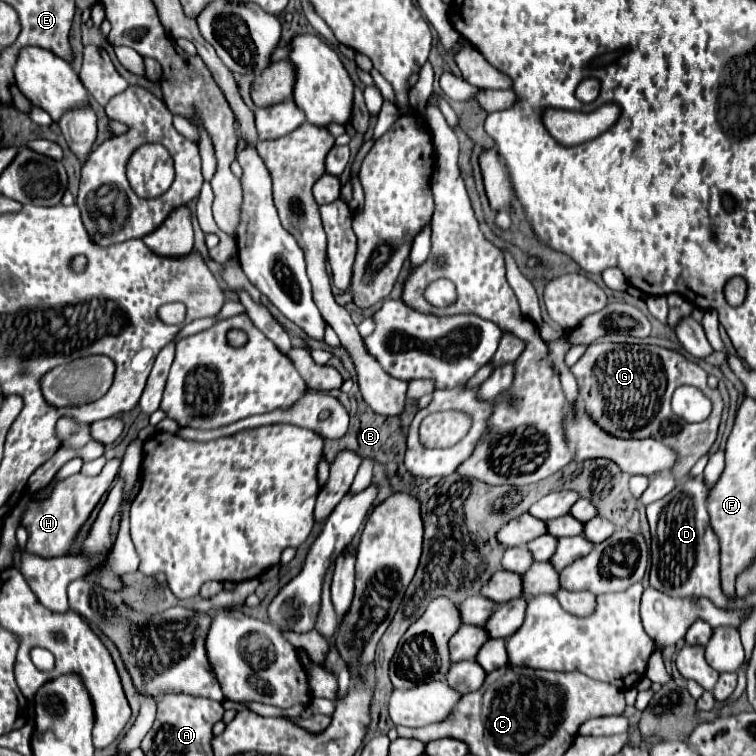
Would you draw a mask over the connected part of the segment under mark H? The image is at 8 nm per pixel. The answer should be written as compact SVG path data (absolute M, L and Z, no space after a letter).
M118 458L108 460L104 470L98 476L94 476L94 480L90 480L88 476L82 476L82 474L70 476L70 478L66 478L54 486L54 492L48 500L38 502L38 504L30 504L28 510L24 512L24 518L22 518L22 526L28 530L26 550L32 554L38 554L38 556L44 556L44 558L68 554L76 532L88 520L90 512L100 502L104 492L110 490L118 468L120 468Z

